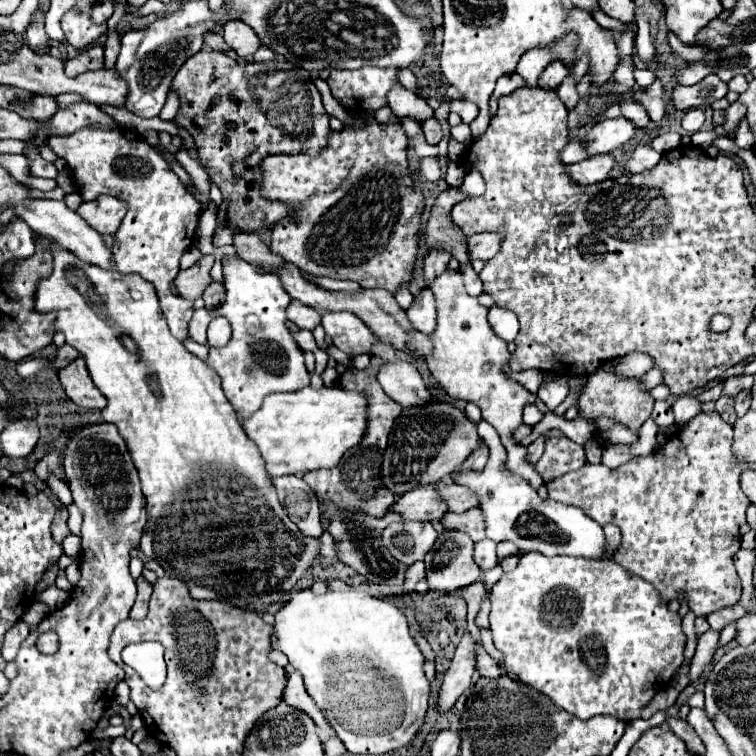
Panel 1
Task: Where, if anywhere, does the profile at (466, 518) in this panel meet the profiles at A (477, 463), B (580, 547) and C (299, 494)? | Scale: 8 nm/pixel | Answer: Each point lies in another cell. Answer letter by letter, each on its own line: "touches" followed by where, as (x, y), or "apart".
A: apart
B: touches (483, 520)
C: apart

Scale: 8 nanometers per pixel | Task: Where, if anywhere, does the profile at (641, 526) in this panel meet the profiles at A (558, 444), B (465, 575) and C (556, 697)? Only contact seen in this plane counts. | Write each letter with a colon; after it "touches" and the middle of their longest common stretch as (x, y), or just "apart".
A: touches (565, 472)
B: apart
C: touches (641, 578)

